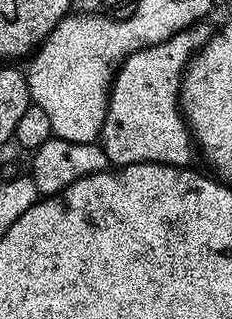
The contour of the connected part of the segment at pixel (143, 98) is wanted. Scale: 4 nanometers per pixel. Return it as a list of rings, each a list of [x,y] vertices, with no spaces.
[[[208,19],[196,22],[188,30],[173,34],[168,41],[130,55],[120,66],[111,84],[109,109],[100,136],[109,164],[187,166],[191,162],[192,136],[179,107],[182,76],[191,57],[214,35],[216,29],[210,22]]]

